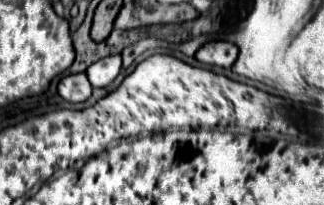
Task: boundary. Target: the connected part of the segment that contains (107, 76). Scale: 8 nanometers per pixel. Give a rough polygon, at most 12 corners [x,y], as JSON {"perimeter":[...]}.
{"perimeter":[[121,55],[93,63],[85,73],[93,87],[107,87],[121,71]]}

